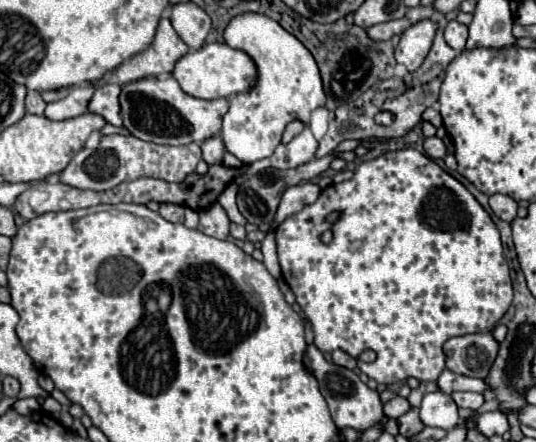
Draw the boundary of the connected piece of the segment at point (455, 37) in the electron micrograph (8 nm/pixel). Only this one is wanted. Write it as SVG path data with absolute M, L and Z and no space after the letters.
M451 20L447 24L447 30L445 30L445 42L455 50L455 52L463 52L465 50L465 38L467 38L467 26L465 24L459 24L457 20Z

